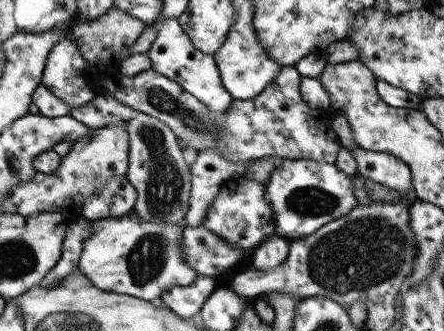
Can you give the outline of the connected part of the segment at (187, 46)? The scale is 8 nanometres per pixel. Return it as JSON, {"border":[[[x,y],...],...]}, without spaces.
{"border":[[[165,19],[163,23],[157,24],[157,31],[155,41],[146,52],[151,59],[152,69],[170,77],[171,80],[178,81],[187,92],[198,97],[212,111],[220,113],[228,111],[234,98],[223,86],[214,56],[197,50],[177,19]]]}

